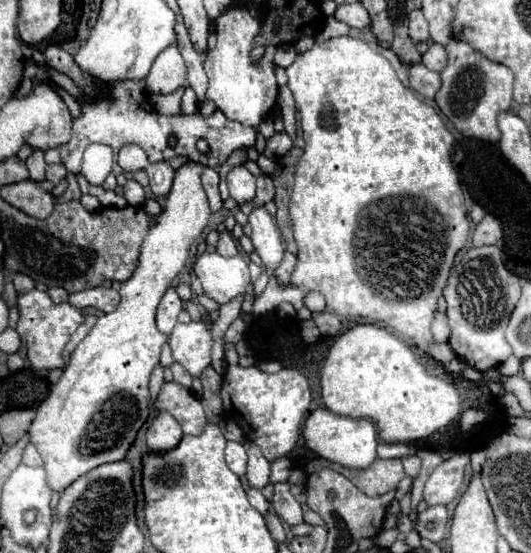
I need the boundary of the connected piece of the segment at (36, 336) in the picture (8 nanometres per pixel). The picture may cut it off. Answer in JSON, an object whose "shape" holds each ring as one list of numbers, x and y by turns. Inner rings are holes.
{"shape":[[37,289,19,295,17,305,19,305,19,313,23,313,17,323,17,333,21,335,23,341,27,341,27,357,33,369,41,371,41,369,65,367,61,351,67,339,71,337,71,333,75,333,75,329,83,323,81,311,71,307,69,303,59,303,59,305,53,303,45,291,37,291]]}

